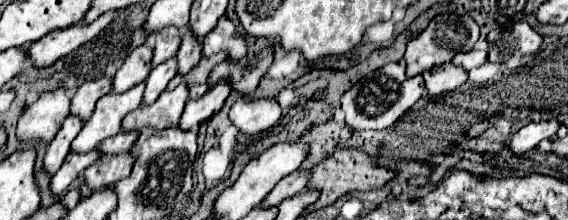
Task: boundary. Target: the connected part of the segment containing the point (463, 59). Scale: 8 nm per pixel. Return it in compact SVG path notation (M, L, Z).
M472 50L472 52L466 52L466 54L460 52L452 58L452 64L464 68L466 72L470 72L472 68L482 66L484 62L486 62L486 50Z

